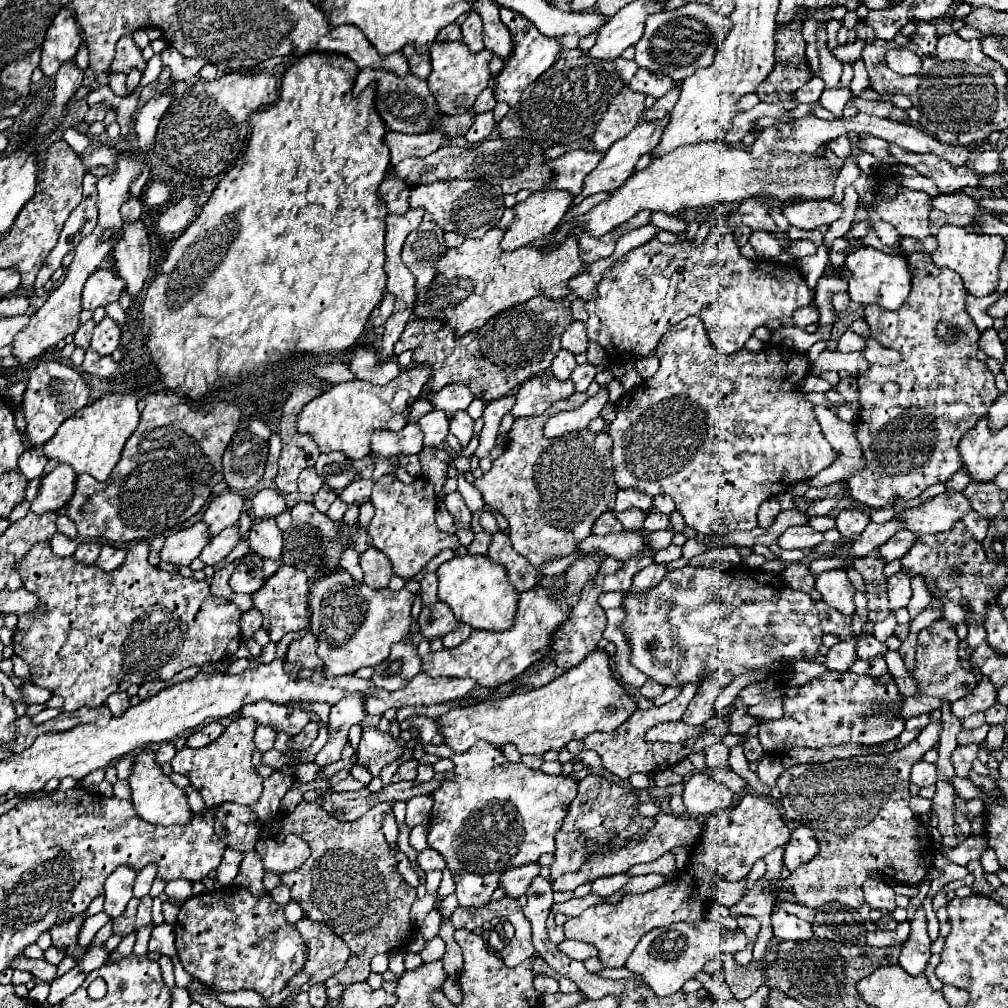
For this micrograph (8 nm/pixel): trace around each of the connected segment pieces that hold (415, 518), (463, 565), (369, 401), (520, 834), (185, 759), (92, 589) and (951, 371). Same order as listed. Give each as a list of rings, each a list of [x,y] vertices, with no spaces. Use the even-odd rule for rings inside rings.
[[[386,474],[374,484],[370,502],[376,514],[368,526],[368,536],[372,544],[392,560],[396,576],[410,580],[422,570],[422,566],[426,566],[442,550],[448,550],[448,548],[454,552],[458,550],[460,546],[458,536],[440,532],[440,528],[434,522],[436,496],[434,496],[432,482],[424,478],[416,478],[412,484],[404,484],[396,480],[392,474]]]
[[[472,554],[454,556],[436,570],[436,576],[438,576],[438,600],[448,604],[462,624],[496,632],[512,626],[518,592],[512,588],[512,584],[508,584],[504,568],[488,560],[488,556],[472,556]]]
[[[430,366],[406,368],[400,376],[384,386],[374,386],[364,380],[338,382],[328,392],[316,396],[298,414],[298,432],[314,436],[322,452],[340,450],[348,458],[358,460],[370,452],[370,436],[374,430],[400,430],[406,424],[412,402],[420,396],[430,378]]]
[[[484,740],[476,742],[470,750],[458,754],[448,744],[424,744],[426,752],[450,758],[454,762],[454,782],[442,782],[442,786],[432,794],[434,806],[430,812],[430,830],[428,830],[428,846],[440,852],[446,860],[448,870],[456,882],[456,896],[460,906],[486,906],[490,902],[492,892],[498,888],[498,880],[502,872],[508,868],[534,864],[542,854],[554,852],[554,836],[562,826],[566,816],[564,804],[570,804],[576,796],[578,782],[564,776],[548,776],[540,770],[530,770],[522,762],[508,762],[504,752]]]
[[[238,718],[212,744],[198,750],[188,746],[178,750],[170,762],[172,770],[184,774],[190,780],[190,786],[194,786],[202,794],[206,806],[218,806],[226,800],[236,804],[254,804],[262,794],[262,782],[264,782],[264,778],[256,774],[256,768],[252,764],[254,732],[256,732],[256,720]]]
[[[148,542],[134,544],[126,554],[124,566],[120,564],[120,568],[116,568],[112,572],[102,572],[102,568],[98,568],[96,564],[92,564],[92,566],[90,564],[80,564],[74,556],[60,558],[52,552],[50,544],[32,546],[28,556],[24,556],[24,560],[18,564],[18,572],[24,580],[24,588],[38,594],[40,602],[44,602],[46,608],[42,612],[36,608],[32,614],[26,614],[26,616],[20,618],[20,622],[16,626],[16,632],[14,632],[14,654],[18,654],[30,666],[32,684],[36,684],[40,688],[46,688],[52,694],[58,694],[58,696],[64,698],[62,712],[74,712],[82,706],[100,706],[100,704],[106,702],[106,698],[112,692],[126,690],[130,684],[144,684],[148,680],[170,680],[174,674],[178,674],[184,668],[202,666],[204,662],[222,662],[222,660],[228,660],[236,654],[236,650],[240,646],[240,616],[242,616],[242,610],[238,606],[234,606],[230,600],[212,596],[206,582],[198,582],[194,578],[184,578],[180,572],[164,572],[160,568],[150,566],[148,564],[148,550],[150,550]]]
[[[914,252],[908,254],[908,262],[912,268],[912,290],[908,300],[894,312],[884,310],[880,306],[866,306],[866,322],[870,326],[872,338],[878,340],[886,348],[894,348],[902,352],[902,362],[896,366],[878,366],[872,364],[862,376],[858,376],[858,404],[860,404],[860,422],[856,424],[856,440],[862,446],[862,456],[866,466],[846,478],[848,492],[854,500],[868,504],[870,508],[886,508],[894,502],[894,498],[912,500],[920,496],[928,486],[936,482],[944,482],[952,478],[954,472],[960,470],[962,458],[958,450],[960,438],[976,426],[976,420],[988,414],[988,408],[998,398],[998,388],[994,386],[994,374],[988,370],[984,362],[976,358],[978,352],[978,328],[974,320],[968,316],[964,300],[966,290],[956,272],[950,268],[940,268],[932,262],[930,254]],[[940,320],[948,320],[954,328],[960,330],[958,342],[946,344],[936,336],[936,324]],[[884,382],[896,382],[900,386],[900,394],[896,398],[888,398],[882,394]]]

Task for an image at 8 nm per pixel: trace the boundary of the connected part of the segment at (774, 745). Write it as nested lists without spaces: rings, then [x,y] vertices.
[[[826,672],[800,686],[794,698],[784,698],[784,716],[758,722],[758,738],[766,752],[788,752],[796,746],[822,748],[836,744],[882,744],[904,730],[896,718],[896,700],[900,698],[892,674],[880,678],[858,676],[852,672]]]

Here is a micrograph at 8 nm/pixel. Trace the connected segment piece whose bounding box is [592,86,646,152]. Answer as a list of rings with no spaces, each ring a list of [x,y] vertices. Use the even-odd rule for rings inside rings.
[[[624,86],[608,106],[608,112],[604,118],[596,124],[596,132],[592,134],[592,140],[596,144],[596,150],[606,152],[616,140],[624,138],[638,122],[638,118],[644,112],[644,98],[636,92],[632,92],[628,86]]]

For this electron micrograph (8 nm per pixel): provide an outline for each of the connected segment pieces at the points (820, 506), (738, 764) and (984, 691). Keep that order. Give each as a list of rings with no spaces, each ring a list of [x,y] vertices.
[[[826,498],[826,500],[820,500],[814,506],[810,506],[806,510],[806,514],[808,516],[826,516],[826,514],[830,514],[834,510],[836,504],[838,504],[838,498]]]
[[[742,744],[732,746],[732,750],[730,750],[730,768],[732,768],[736,774],[740,774],[744,780],[748,780],[748,784],[756,790],[758,796],[770,796],[770,788],[766,788],[764,784],[760,784],[756,772],[752,772],[752,770],[748,768],[748,760],[746,760],[746,756],[744,756],[744,752],[742,752]]]
[[[982,678],[980,684],[968,696],[952,704],[952,712],[954,712],[954,718],[962,722],[976,712],[986,712],[994,702],[996,702],[996,690],[992,688],[992,684],[988,684],[988,680]]]

